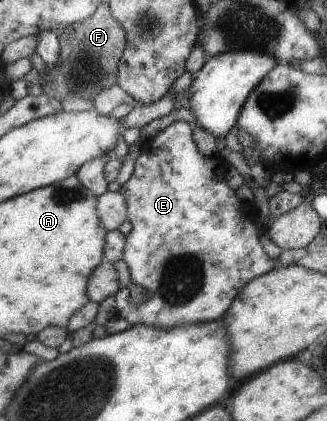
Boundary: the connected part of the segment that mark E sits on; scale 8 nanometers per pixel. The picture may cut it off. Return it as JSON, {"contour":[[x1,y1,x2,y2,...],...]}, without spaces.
{"contour":[[175,121,164,130,159,131,153,138,142,142,141,154,135,160,135,168,130,179,121,186,121,193,126,197,127,202,127,220,133,226,132,231,126,237,123,260,128,265,131,272,131,283,136,286,142,286,144,290,152,292,152,297,148,302,141,306,132,306,130,304,130,290,124,287,118,294,115,294,117,304,117,315,125,318,131,325,147,324,151,327,160,327,169,329,175,326,188,323,211,321,223,316,231,308,235,298,253,279,270,272,276,267,282,266,277,258,268,256,268,246,264,246,264,234,266,226,256,214,252,214,252,206,248,206,248,201,240,198,240,190,232,186,232,165,228,164,224,154,210,155,207,157,201,153,200,148,194,137,193,126,186,121]]}

